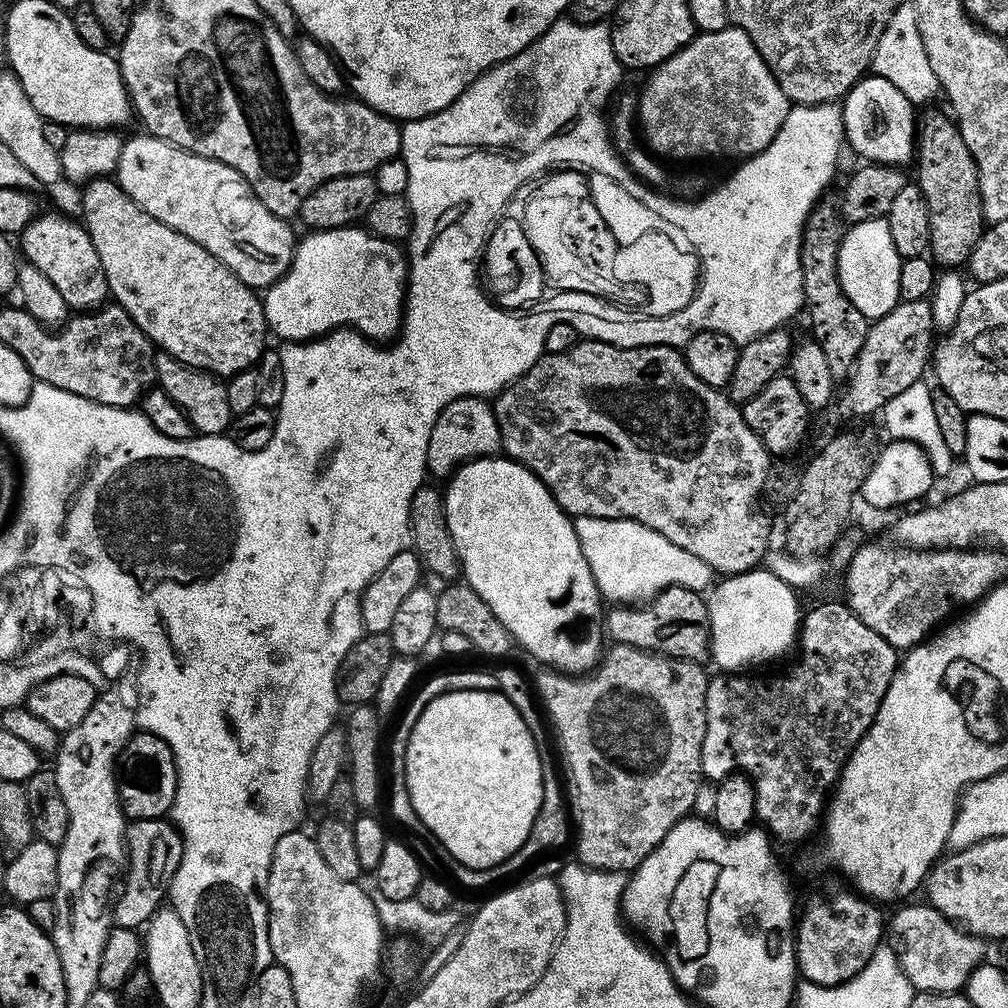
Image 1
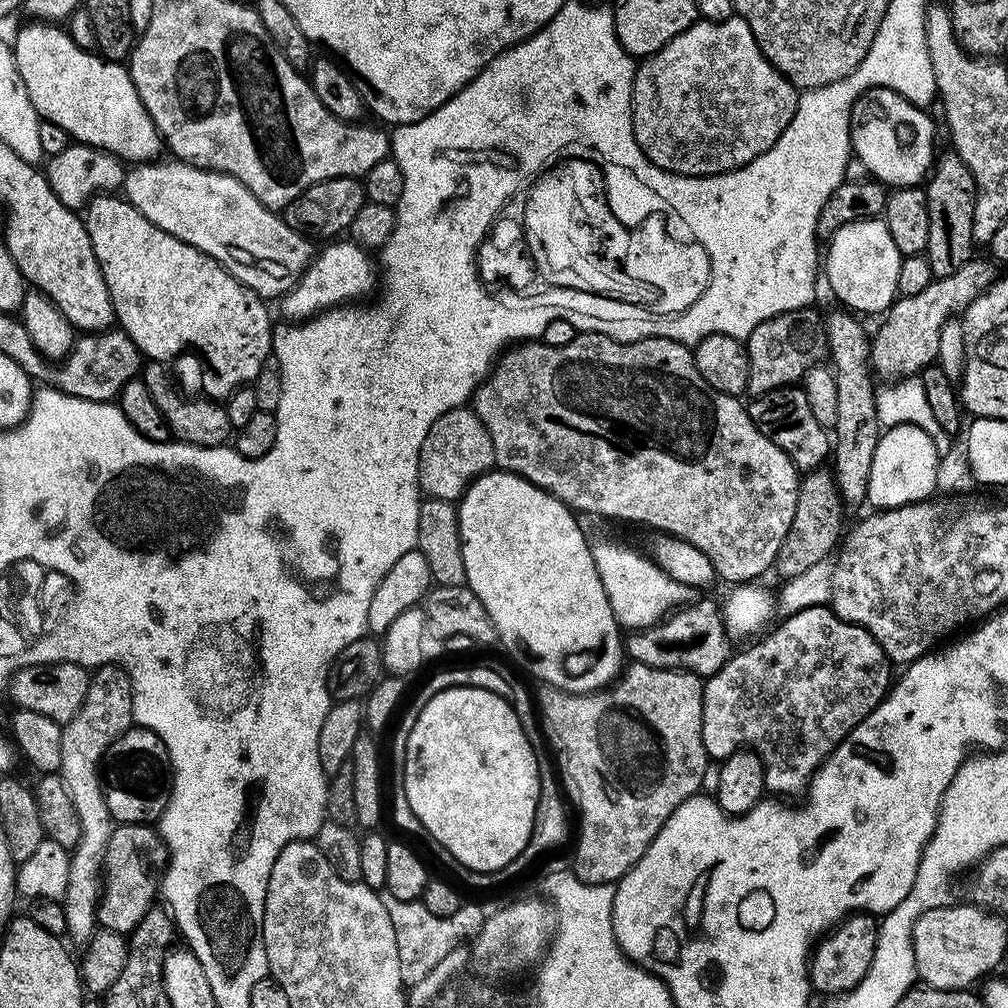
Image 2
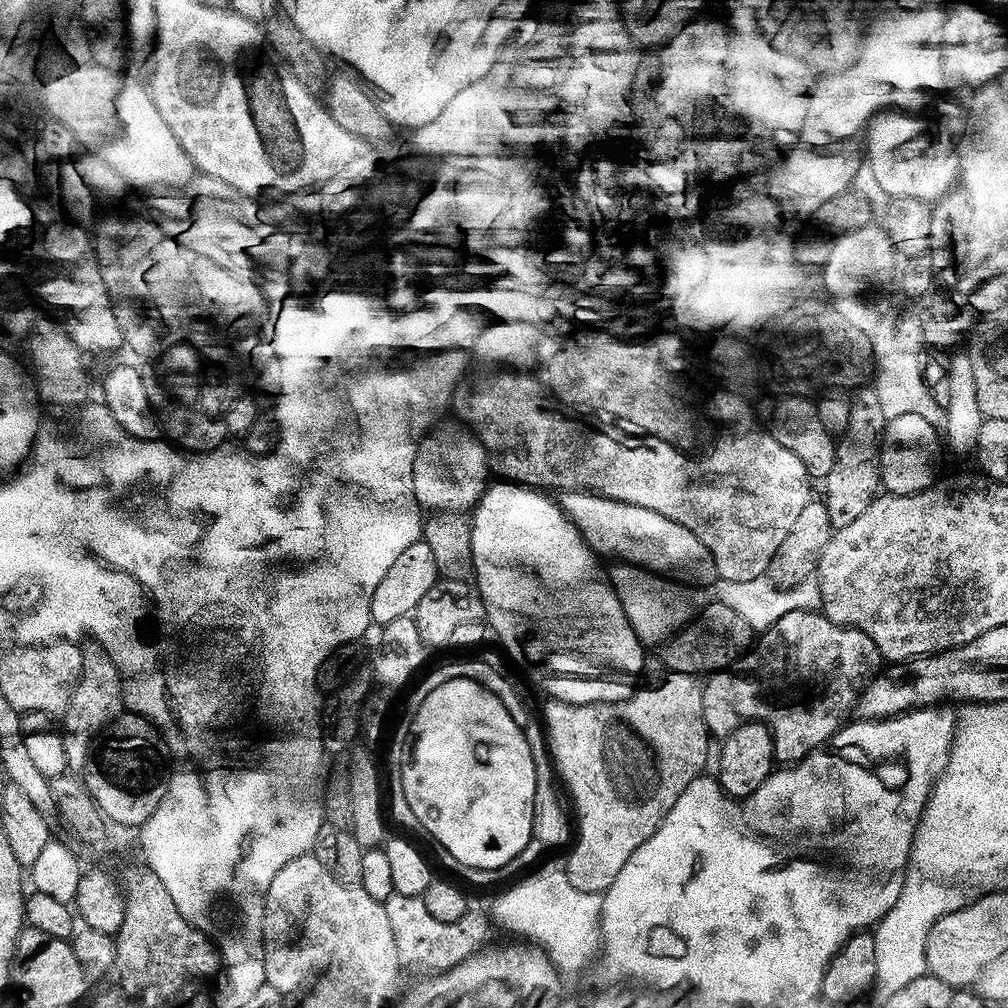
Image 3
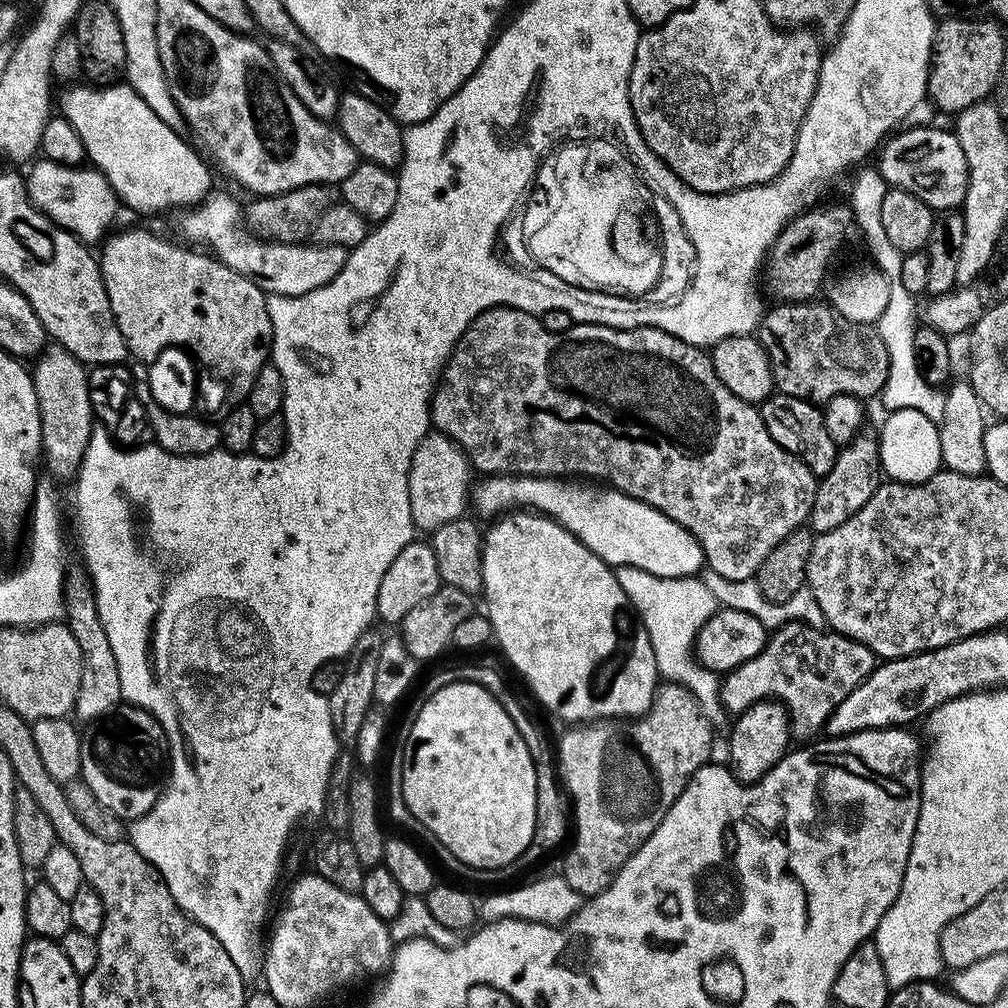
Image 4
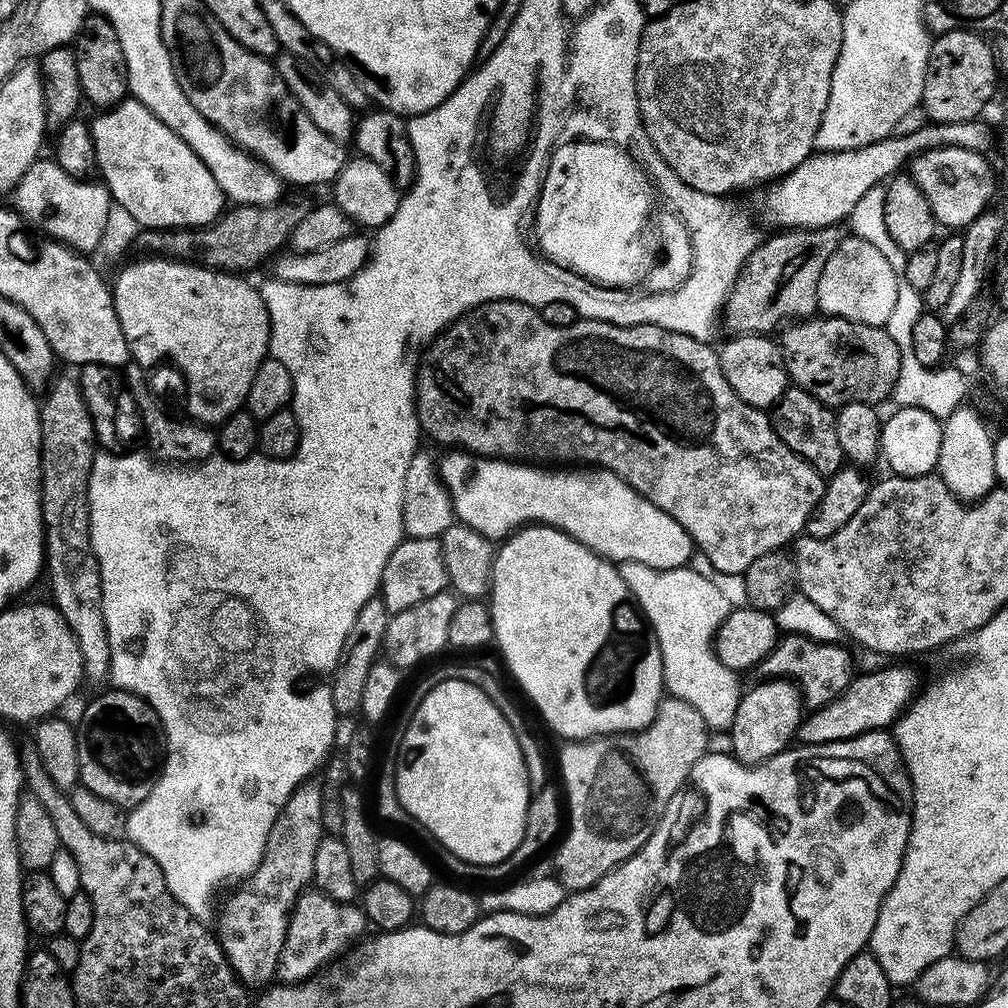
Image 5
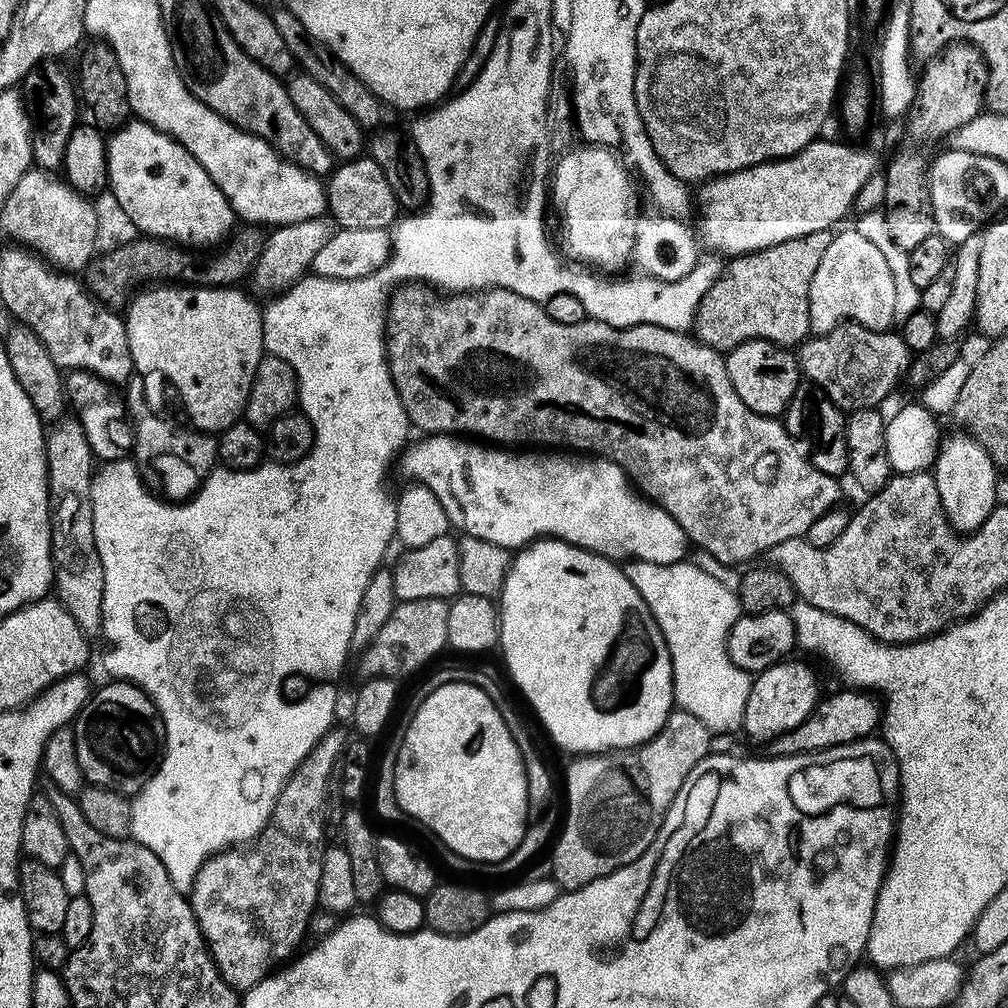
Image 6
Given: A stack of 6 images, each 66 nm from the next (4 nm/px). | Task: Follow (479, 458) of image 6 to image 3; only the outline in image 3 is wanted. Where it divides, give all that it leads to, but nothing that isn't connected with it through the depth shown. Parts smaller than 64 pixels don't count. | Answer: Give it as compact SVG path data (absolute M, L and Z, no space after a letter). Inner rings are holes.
M579 490L559 493L558 503L573 526L580 531L588 547L601 557L617 556L617 561L639 566L652 574L673 572L688 584L712 586L718 579L714 558L710 558L702 542L698 542L698 538L694 538L686 526L678 526L678 522L662 518L662 514L654 514L654 510Z

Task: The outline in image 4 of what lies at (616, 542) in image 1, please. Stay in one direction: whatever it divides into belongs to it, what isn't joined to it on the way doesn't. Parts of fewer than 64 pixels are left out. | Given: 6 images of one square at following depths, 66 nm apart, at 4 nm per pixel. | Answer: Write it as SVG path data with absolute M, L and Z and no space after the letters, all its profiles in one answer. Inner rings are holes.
M620 566L615 569L622 590L628 595L629 605L648 629L648 637L654 646L656 665L669 681L688 688L690 694L702 705L711 706L722 696L722 680L717 673L704 667L694 655L696 637L702 626L718 611L718 601L705 584L696 576L662 578L641 568Z

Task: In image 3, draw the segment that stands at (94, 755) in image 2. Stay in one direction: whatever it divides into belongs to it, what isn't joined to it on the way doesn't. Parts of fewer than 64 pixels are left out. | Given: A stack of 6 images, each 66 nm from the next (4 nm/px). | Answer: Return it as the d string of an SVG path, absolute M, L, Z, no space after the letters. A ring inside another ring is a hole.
M95 642L83 645L82 674L74 694L70 698L68 708L62 714L64 728L62 735L66 746L66 758L73 769L83 769L90 759L97 735L108 727L111 720L115 720L124 706L124 684L120 680L118 666L106 654L106 650Z

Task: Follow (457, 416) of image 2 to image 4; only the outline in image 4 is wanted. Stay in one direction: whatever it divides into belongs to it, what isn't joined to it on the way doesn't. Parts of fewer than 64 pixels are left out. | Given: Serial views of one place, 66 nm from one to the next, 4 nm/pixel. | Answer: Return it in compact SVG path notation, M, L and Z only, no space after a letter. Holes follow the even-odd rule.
M429 431L422 442L418 442L414 458L410 462L408 489L413 525L419 531L421 528L425 534L431 534L448 522L461 519L465 515L464 507L469 507L470 504L472 476L474 477L474 469L468 463L468 455L444 433Z

